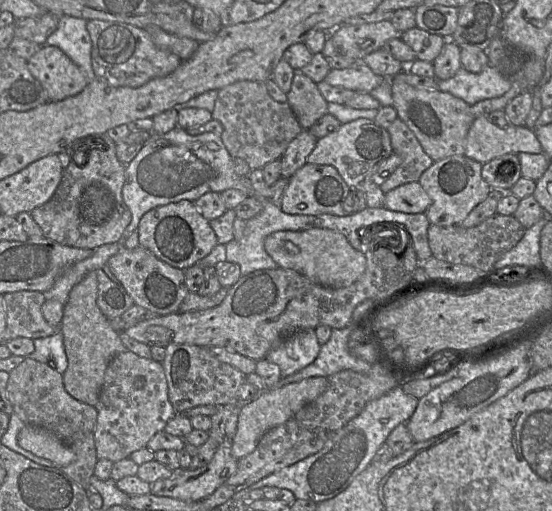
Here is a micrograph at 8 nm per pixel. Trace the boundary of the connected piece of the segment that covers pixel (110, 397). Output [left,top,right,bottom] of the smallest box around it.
[94,350,177,463]

